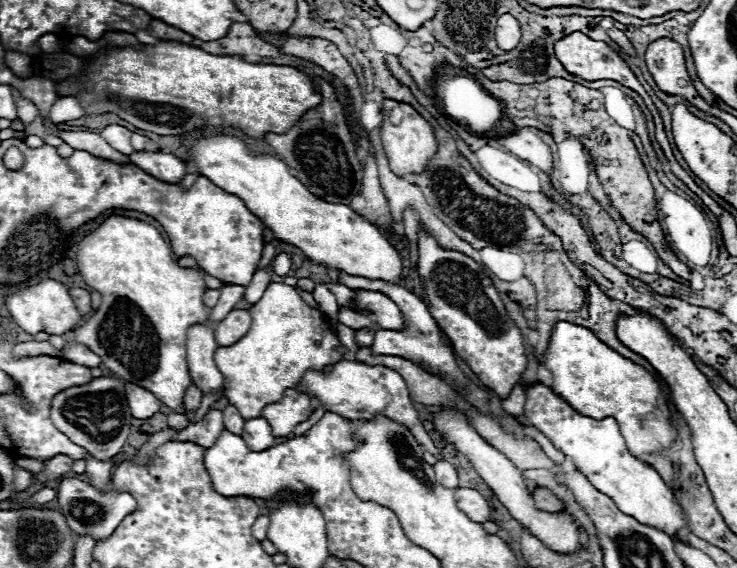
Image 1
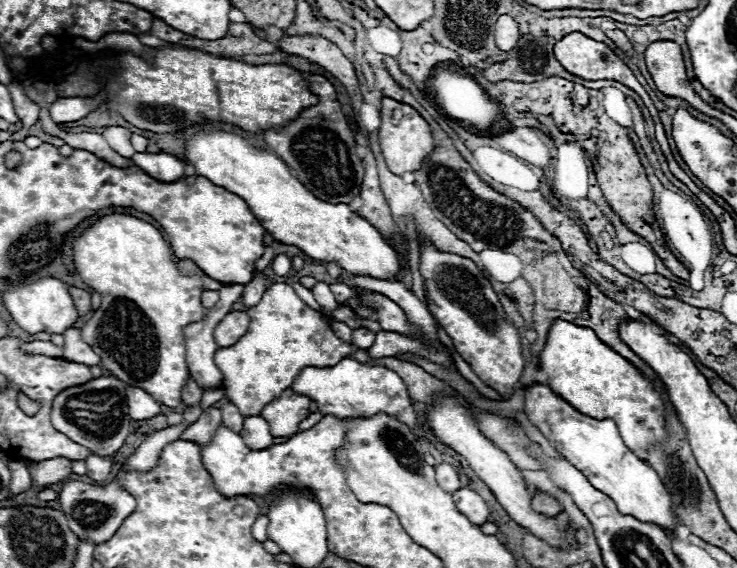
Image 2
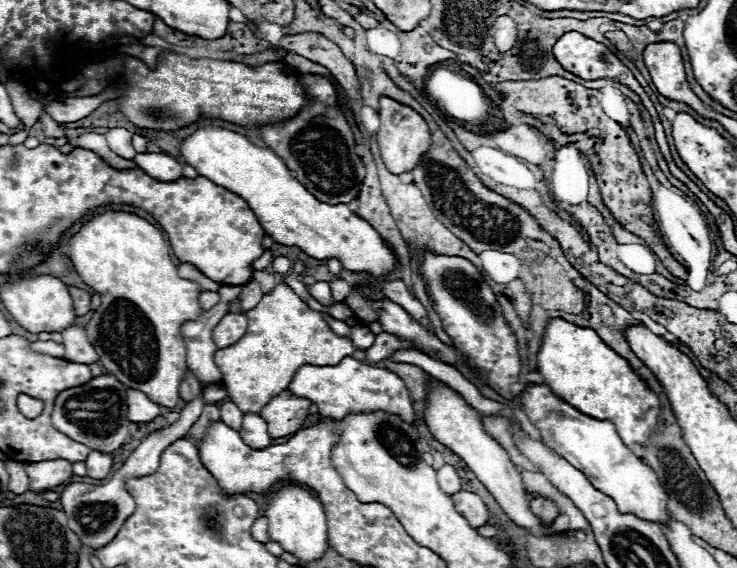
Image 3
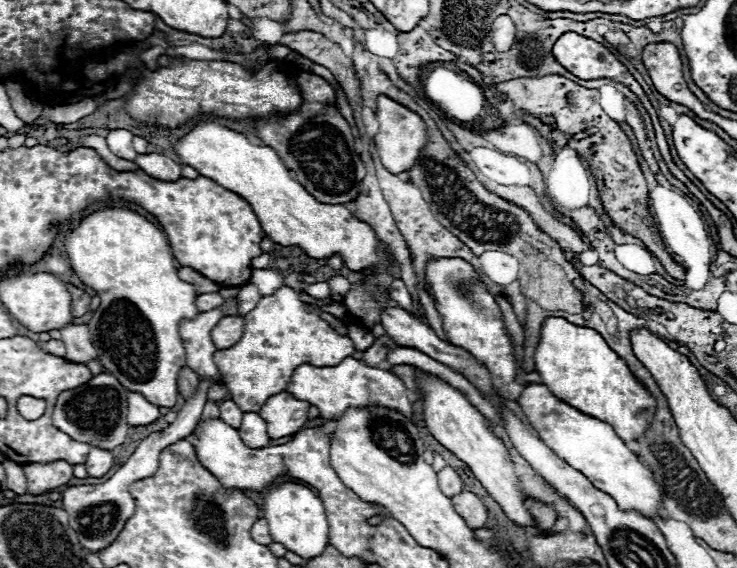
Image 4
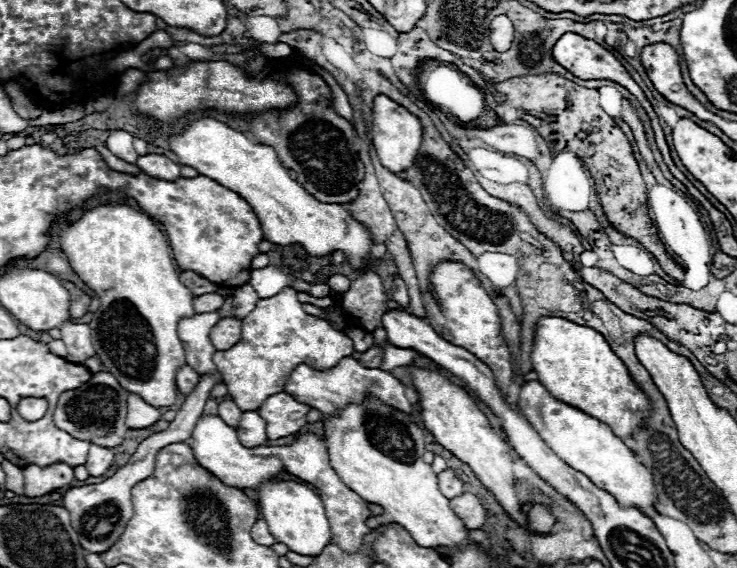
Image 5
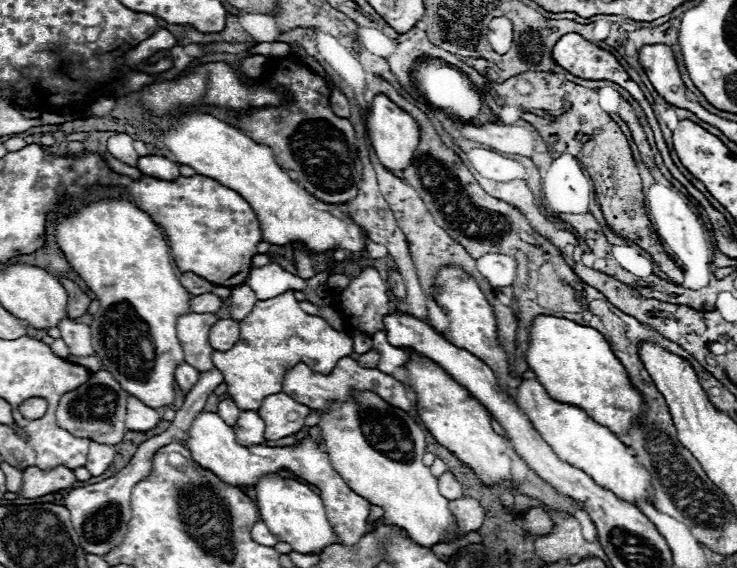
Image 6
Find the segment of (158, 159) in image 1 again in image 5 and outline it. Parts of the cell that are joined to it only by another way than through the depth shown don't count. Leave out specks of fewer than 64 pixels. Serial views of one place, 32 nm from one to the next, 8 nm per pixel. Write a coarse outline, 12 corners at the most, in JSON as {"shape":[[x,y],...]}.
{"shape":[[160,154],[136,160],[152,178],[180,178],[180,164]]}

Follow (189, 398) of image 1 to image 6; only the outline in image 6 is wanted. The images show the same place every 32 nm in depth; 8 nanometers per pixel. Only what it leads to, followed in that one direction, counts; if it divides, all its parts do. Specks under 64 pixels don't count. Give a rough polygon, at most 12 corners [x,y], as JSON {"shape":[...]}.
{"shape":[[182,362],[174,376],[180,390],[186,394],[200,372]]}

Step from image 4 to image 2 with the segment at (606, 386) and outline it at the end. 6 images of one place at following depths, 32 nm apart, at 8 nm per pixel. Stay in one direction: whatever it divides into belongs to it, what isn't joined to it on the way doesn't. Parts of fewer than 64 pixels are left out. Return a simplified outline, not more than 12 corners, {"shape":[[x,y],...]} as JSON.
{"shape":[[554,320],[540,368],[630,450],[666,438],[660,394],[590,328]]}

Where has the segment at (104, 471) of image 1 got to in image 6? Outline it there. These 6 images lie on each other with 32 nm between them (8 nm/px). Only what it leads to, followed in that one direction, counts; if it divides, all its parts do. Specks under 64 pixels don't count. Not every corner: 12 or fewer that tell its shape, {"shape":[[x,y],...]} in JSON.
{"shape":[[90,442],[86,468],[100,476],[114,460],[114,446]]}

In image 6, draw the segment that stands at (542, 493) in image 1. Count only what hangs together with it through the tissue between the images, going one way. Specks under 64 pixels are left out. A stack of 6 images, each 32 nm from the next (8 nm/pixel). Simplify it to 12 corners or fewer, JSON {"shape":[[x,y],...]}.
{"shape":[[544,508],[524,514],[524,532],[544,536],[552,530],[552,520]]}

